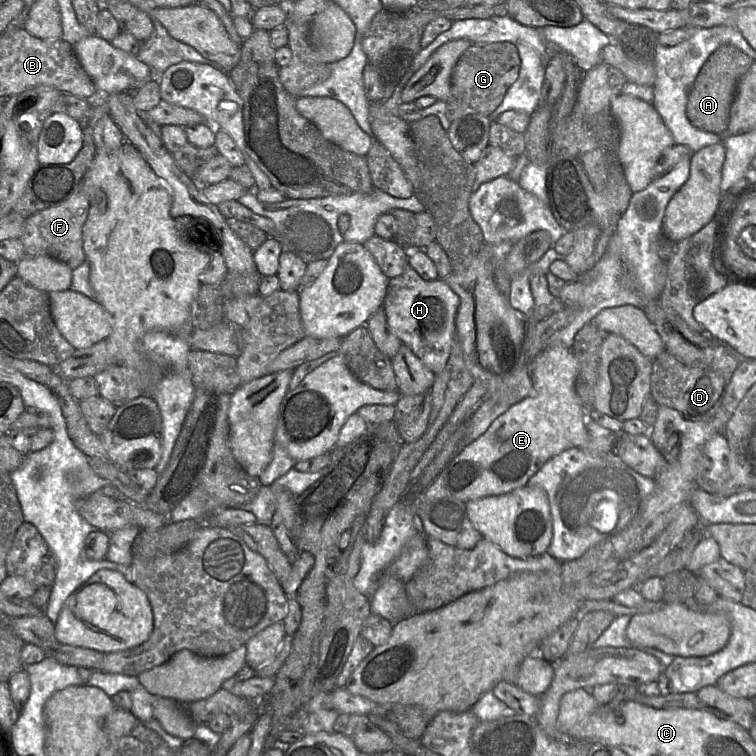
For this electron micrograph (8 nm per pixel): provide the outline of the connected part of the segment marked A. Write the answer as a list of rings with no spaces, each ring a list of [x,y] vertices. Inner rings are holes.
[[[723,44],[711,54],[701,68],[688,95],[686,115],[694,127],[717,135],[726,131],[737,84],[754,61],[732,44]]]

